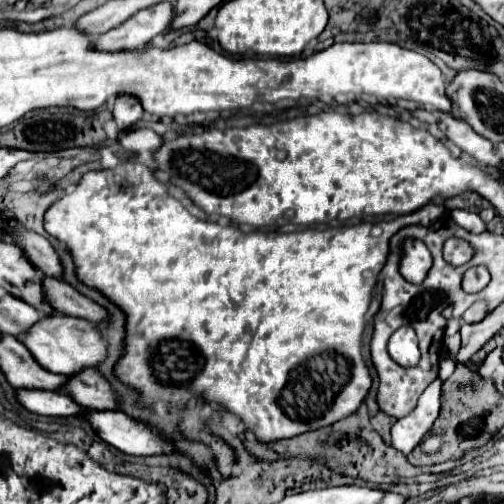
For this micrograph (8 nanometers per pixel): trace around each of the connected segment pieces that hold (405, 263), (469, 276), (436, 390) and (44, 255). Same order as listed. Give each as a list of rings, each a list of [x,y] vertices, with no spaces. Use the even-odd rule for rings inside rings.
[[[405,240],[399,269],[400,274],[405,274],[405,278],[409,282],[421,284],[431,268],[431,264],[433,264],[432,256],[423,242]]]
[[[485,266],[469,268],[462,278],[462,288],[467,293],[477,293],[483,290],[490,281],[490,274]]]
[[[436,378],[419,397],[416,408],[405,418],[397,420],[391,428],[393,448],[409,454],[433,428],[441,407],[441,386],[443,381]]]
[[[17,224],[17,244],[21,248],[25,248],[25,252],[29,252],[29,260],[33,260],[33,264],[37,264],[37,270],[43,272],[43,276],[53,276],[53,278],[63,278],[63,264],[57,256],[57,252],[53,250],[53,246],[49,244],[49,240],[45,240],[43,236],[37,236],[33,232],[25,232],[19,228]]]

